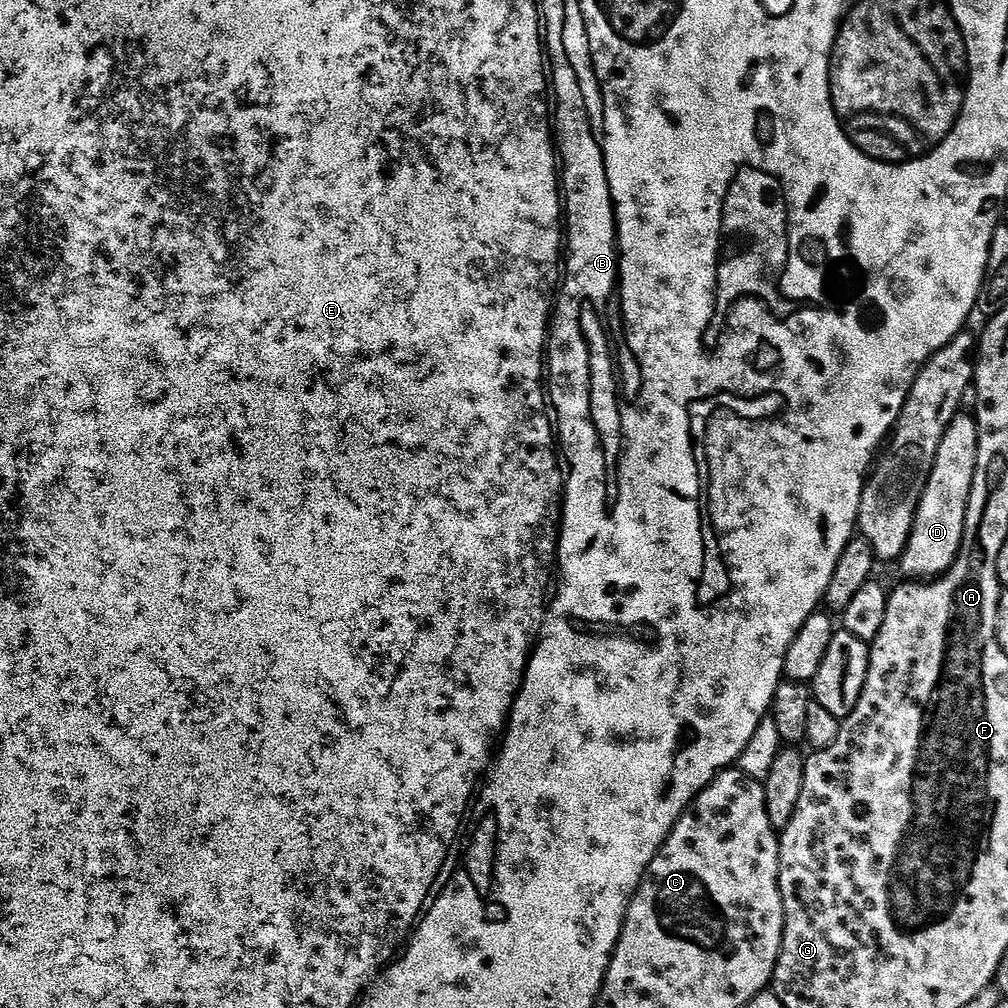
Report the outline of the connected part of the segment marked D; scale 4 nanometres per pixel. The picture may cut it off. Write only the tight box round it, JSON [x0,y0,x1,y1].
[900,414,978,578]

